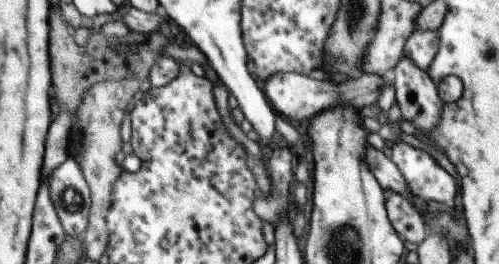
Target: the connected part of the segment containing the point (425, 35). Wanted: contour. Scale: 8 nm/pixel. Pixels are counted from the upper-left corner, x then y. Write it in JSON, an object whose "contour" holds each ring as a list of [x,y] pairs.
{"contour":[[[416,30],[407,38],[403,46],[403,56],[411,58],[413,66],[429,72],[429,66],[436,58],[439,49],[439,34],[437,30]]]}

